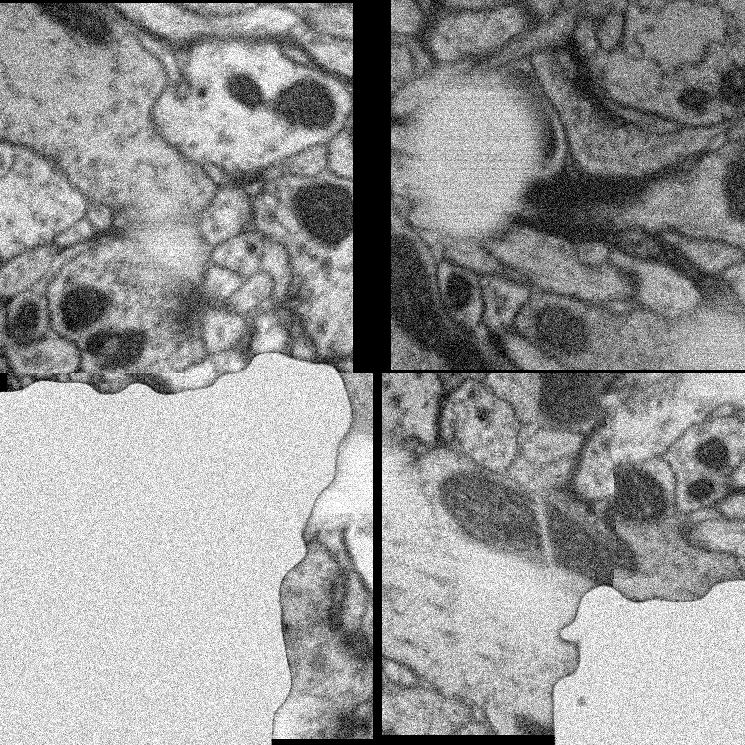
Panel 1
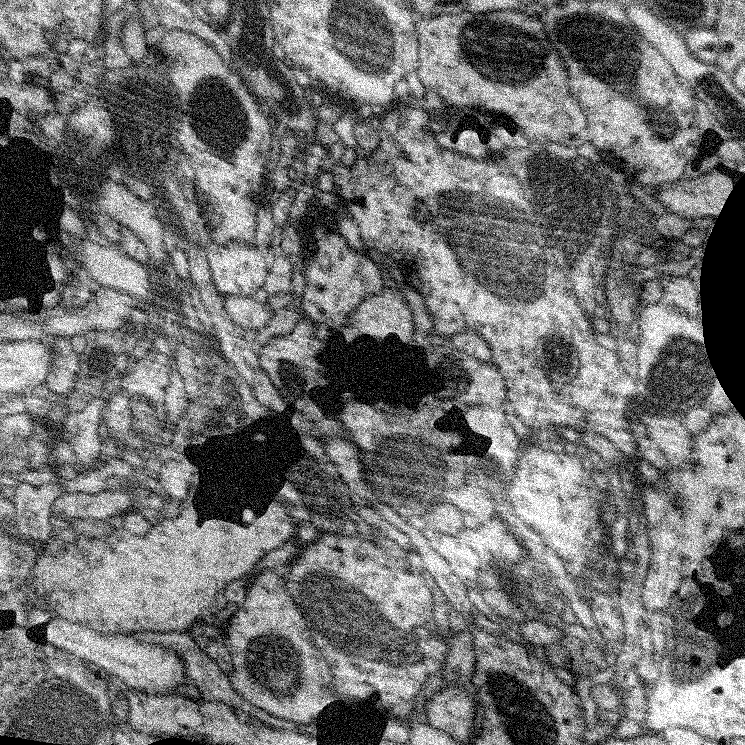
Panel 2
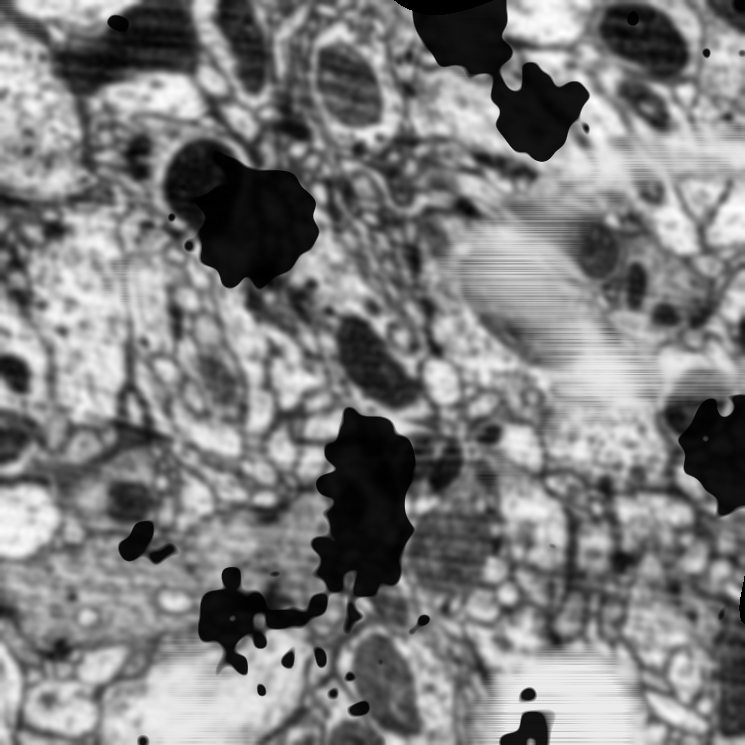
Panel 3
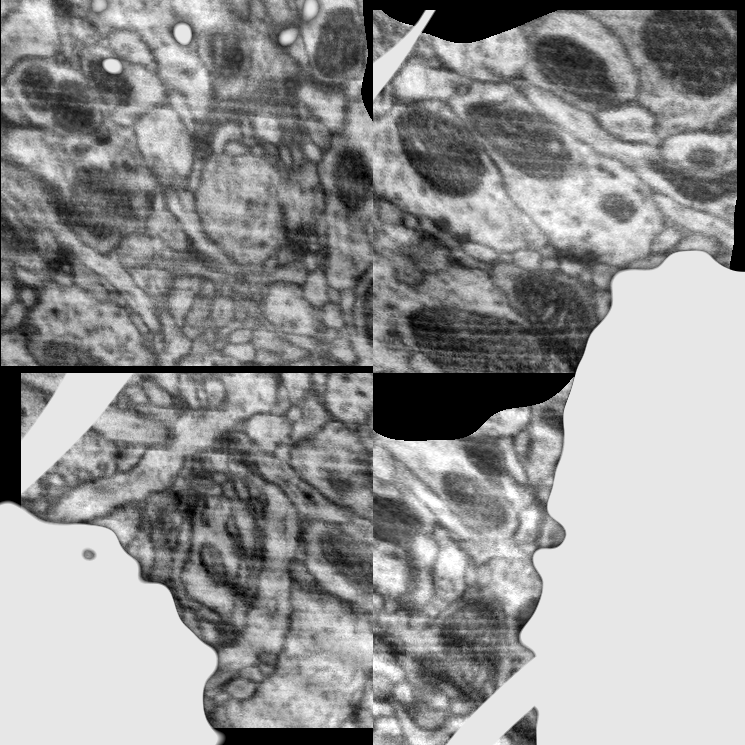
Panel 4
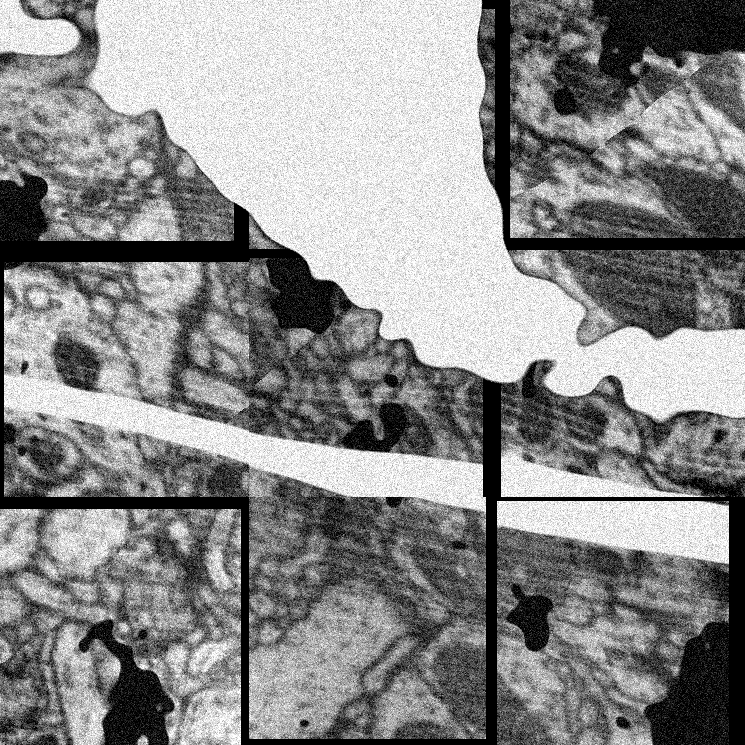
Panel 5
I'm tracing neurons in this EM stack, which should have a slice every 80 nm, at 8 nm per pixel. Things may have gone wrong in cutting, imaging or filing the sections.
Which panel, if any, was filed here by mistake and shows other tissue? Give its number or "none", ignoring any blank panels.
1

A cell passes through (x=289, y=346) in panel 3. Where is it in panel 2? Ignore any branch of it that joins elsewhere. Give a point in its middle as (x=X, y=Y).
(x=236, y=270)

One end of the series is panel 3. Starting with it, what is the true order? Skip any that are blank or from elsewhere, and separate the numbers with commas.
3, 5, 2, 4

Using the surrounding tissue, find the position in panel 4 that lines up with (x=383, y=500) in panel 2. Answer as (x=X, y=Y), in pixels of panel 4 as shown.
(x=84, y=242)

